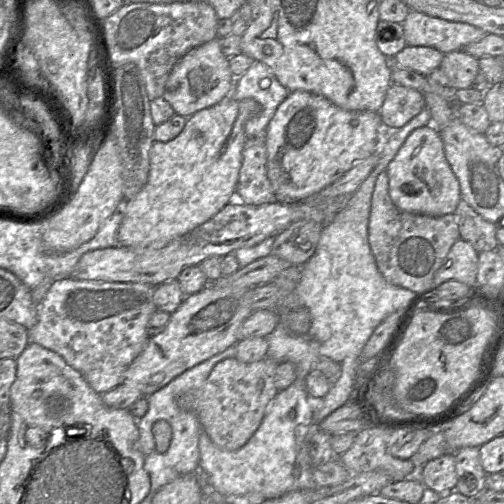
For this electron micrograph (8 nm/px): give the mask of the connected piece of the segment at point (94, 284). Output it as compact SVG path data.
M63 278L55 281L48 290L43 301L37 305L38 321L31 328L28 329L29 343L39 344L46 349L49 349L60 355L68 365L77 370L88 385L98 394L104 394L113 388L119 386L124 382L124 375L132 363L132 361L140 354L146 346L150 336L147 333L147 323L152 314L157 311L153 303L154 286L145 283L130 283L130 282L110 282L110 281L91 281L91 280L77 280L74 278Z

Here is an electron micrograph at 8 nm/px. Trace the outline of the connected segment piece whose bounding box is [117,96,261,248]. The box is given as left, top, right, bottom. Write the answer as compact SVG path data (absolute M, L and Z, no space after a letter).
M226 97L187 118L183 130L168 142L154 141L150 148L146 185L121 206L123 220L117 233L118 245L131 248L156 248L192 231L215 216L235 195L246 142L245 124L258 115L261 105L254 99Z

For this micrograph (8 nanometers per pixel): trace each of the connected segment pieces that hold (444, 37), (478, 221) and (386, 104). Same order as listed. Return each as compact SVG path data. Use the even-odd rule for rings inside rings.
M410 10L402 23L406 44L432 47L443 54L462 50L487 33L473 25L448 21Z
M465 200L459 201L454 216L460 238L469 242L478 253L498 248L498 225L485 220Z
M392 83L379 110L381 127L385 131L401 128L425 107L421 91Z

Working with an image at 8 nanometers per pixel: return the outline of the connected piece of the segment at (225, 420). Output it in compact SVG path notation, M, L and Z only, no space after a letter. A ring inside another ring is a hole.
M268 357L257 362L244 363L228 358L217 363L206 381L196 389L180 394L176 403L194 414L202 432L219 448L235 451L241 448L261 424L270 401L279 392L274 375L279 363Z

